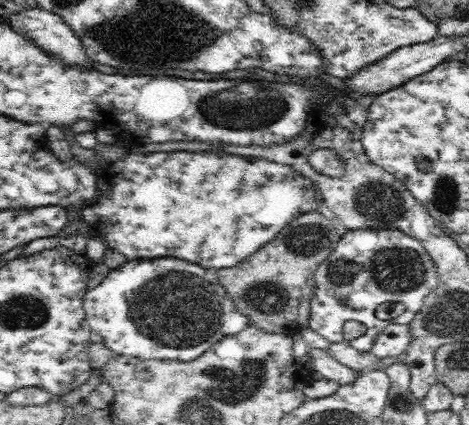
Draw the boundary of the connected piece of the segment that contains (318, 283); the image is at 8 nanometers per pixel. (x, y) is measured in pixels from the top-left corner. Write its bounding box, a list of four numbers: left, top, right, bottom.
[309,228,439,352]

